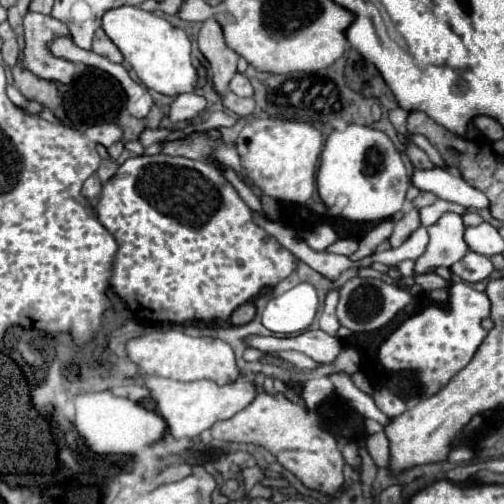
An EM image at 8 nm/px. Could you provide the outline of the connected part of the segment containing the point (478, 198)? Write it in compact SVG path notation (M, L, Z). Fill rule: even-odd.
M415 168L411 176L411 184L421 192L431 192L441 200L455 202L465 208L481 210L489 206L489 200L483 192L479 192L477 188L469 186L463 178L457 178L443 168L431 168L431 170Z

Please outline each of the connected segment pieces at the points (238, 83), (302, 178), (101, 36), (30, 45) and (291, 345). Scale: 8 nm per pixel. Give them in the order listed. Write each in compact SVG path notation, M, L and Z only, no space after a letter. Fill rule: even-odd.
M235 74L233 76L233 80L229 82L229 90L231 92L235 92L237 96L253 96L253 86L251 86L251 82L243 76L243 74Z
M257 118L245 124L235 146L245 174L263 194L277 200L303 204L315 192L317 162L323 148L323 136L315 126L297 120Z
M99 28L97 32L95 32L95 38L93 38L93 48L91 48L95 54L99 54L99 56L105 56L107 60L111 60L111 62L117 62L117 64L121 64L123 62L123 54L119 52L119 48L111 42L111 38L103 32L103 28Z
M27 12L23 18L25 28L25 52L23 66L35 72L39 78L57 80L69 84L75 76L75 66L67 60L59 60L47 52L45 44L55 40L55 36L69 36L67 24L37 12Z
M307 330L303 334L291 338L275 338L275 336L251 336L247 338L249 346L271 352L271 350L297 350L313 358L315 362L333 362L341 350L341 342L323 330Z

